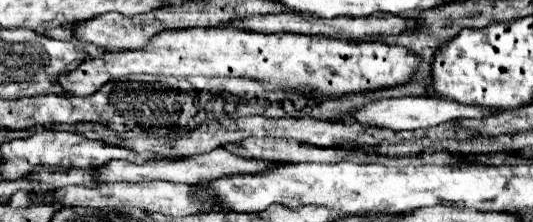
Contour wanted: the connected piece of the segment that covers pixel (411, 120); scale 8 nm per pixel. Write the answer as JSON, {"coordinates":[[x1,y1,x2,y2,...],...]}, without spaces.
{"coordinates":[[400,97,400,99,382,99,376,103,368,103,360,111,352,113,352,119,364,125,374,125,374,127,388,127,388,129,428,129,436,127,446,121,458,121,458,119,484,119,496,113,496,109,490,107,472,107,472,105,462,105,452,99,442,99,442,97]]}

